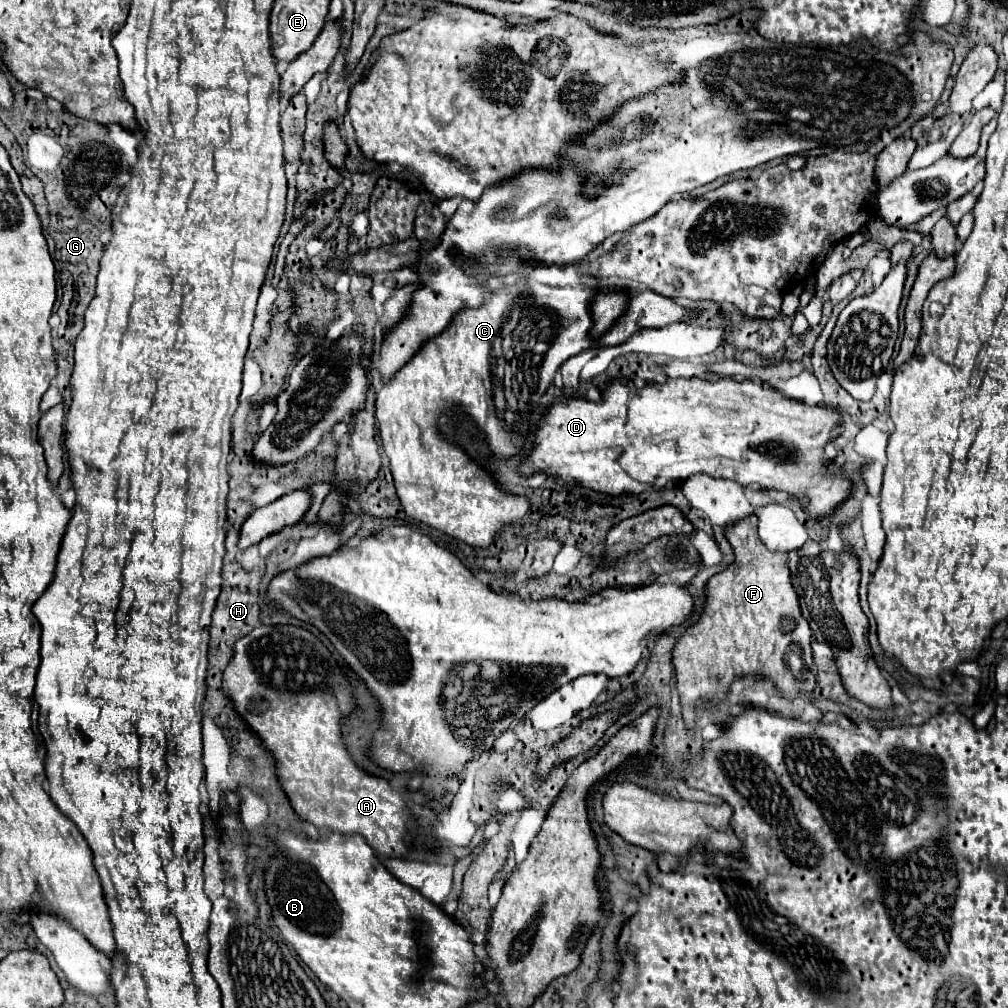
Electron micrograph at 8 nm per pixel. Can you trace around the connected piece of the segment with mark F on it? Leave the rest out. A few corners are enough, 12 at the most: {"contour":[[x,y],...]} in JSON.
{"contour":[[755,513],[673,649],[687,727],[761,673],[811,693],[811,629]]}

